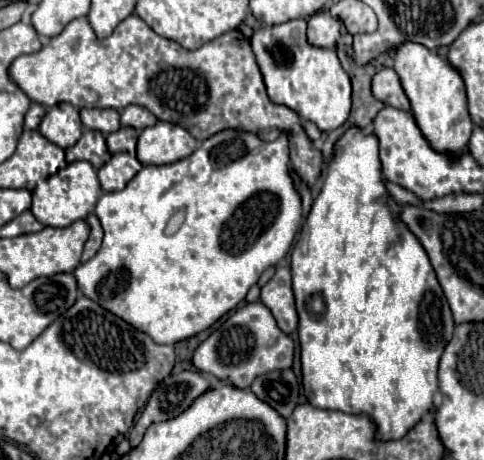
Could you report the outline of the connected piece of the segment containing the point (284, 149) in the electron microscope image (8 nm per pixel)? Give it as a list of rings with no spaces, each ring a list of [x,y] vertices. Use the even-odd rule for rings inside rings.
[[[226,129],[220,131],[216,135],[212,135],[210,139],[202,141],[202,145],[186,159],[180,159],[176,163],[170,165],[146,165],[142,167],[134,179],[128,181],[128,185],[120,191],[110,191],[104,193],[98,203],[96,203],[96,215],[102,223],[104,229],[104,239],[102,245],[98,249],[98,253],[86,261],[80,263],[74,269],[74,277],[80,285],[80,293],[86,295],[88,299],[96,301],[100,307],[108,309],[110,313],[114,313],[116,317],[128,321],[132,327],[148,333],[156,343],[176,343],[182,339],[188,339],[204,329],[208,329],[212,323],[216,323],[224,313],[228,313],[230,309],[234,309],[238,303],[242,303],[246,299],[246,293],[252,285],[258,283],[260,275],[264,273],[264,269],[276,265],[280,259],[284,259],[284,255],[288,253],[294,235],[302,223],[302,205],[300,205],[300,195],[294,191],[292,179],[290,179],[290,165],[288,165],[288,137],[280,135],[276,141],[266,143],[260,141],[254,133],[246,133],[246,131],[236,131],[236,129]],[[178,211],[184,211],[184,223],[180,225],[180,229],[172,235],[168,235],[164,229],[170,221],[172,215],[176,215]]]

